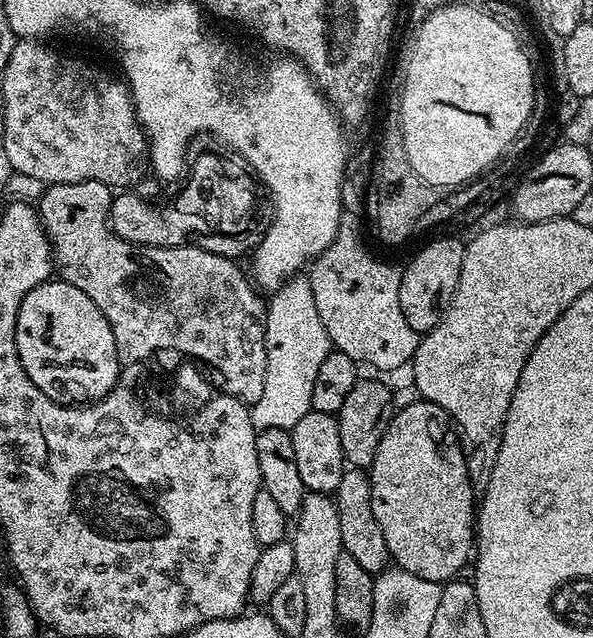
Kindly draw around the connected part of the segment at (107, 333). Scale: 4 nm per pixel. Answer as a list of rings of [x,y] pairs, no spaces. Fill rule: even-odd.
[[[59,279],[42,282],[22,299],[16,320],[16,350],[26,375],[60,405],[101,401],[122,372],[106,315],[94,307],[90,295]]]

